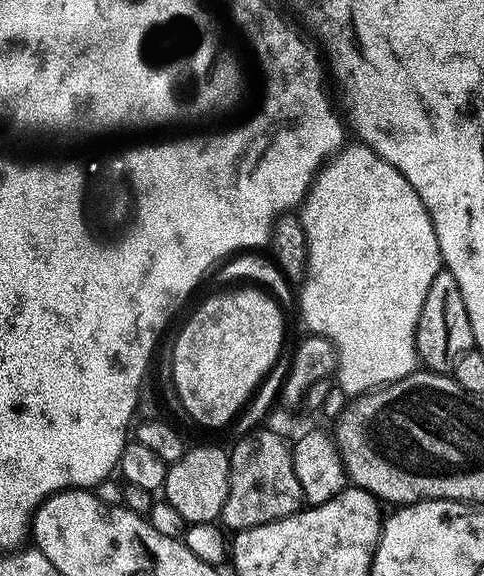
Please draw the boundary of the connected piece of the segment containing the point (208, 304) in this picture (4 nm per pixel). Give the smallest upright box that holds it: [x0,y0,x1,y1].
[173,286,285,428]

